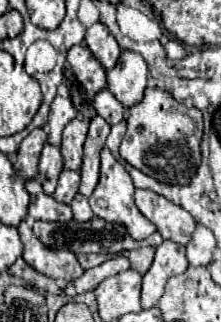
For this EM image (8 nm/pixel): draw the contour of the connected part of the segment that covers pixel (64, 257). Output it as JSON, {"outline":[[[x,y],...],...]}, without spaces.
{"outline":[[[22,220],[18,224],[18,232],[20,232],[20,240],[24,244],[24,260],[36,272],[42,272],[50,278],[58,278],[60,282],[70,282],[70,280],[78,278],[84,272],[72,252],[48,250],[32,234],[32,226],[26,220]]]}

